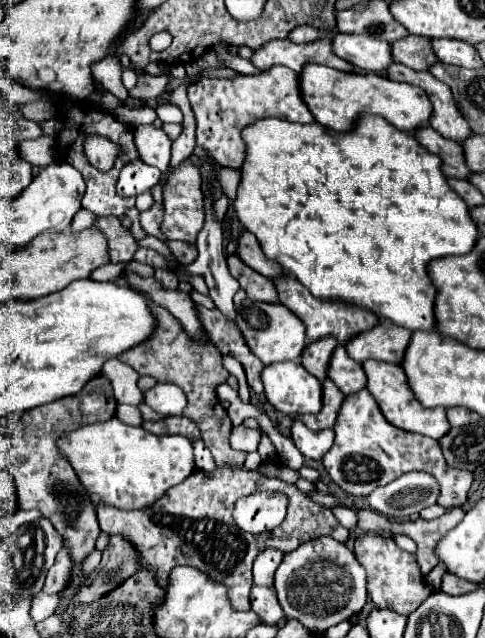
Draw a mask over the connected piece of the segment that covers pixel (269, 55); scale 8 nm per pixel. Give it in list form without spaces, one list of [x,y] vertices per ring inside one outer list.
[[[288,38],[272,40],[270,44],[264,44],[258,52],[254,52],[250,60],[260,70],[266,70],[272,66],[288,66],[296,72],[302,72],[306,64],[324,64],[336,70],[354,72],[354,66],[350,62],[338,58],[332,52],[332,40],[328,38],[312,44],[294,44]]]

